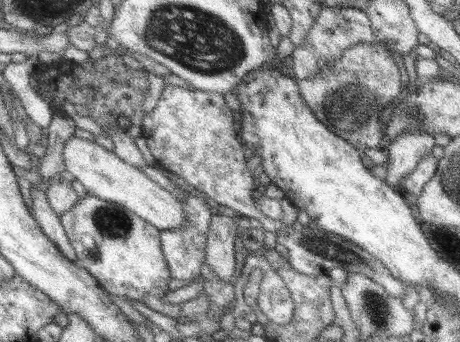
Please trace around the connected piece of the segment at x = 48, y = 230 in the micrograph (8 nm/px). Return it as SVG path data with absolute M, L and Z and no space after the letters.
M35 186L29 188L31 197L31 209L35 225L39 231L55 246L55 249L73 265L77 265L74 251L69 245L67 236L60 226L60 218L57 217L45 201L45 191L39 192Z

